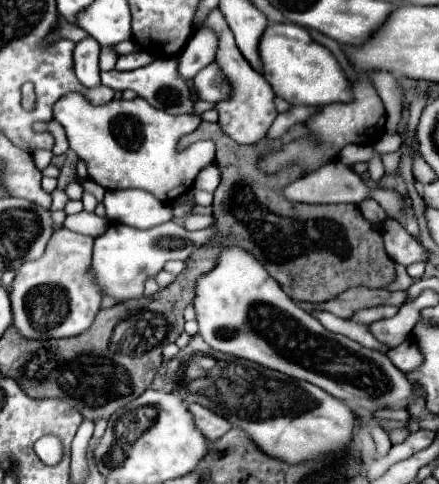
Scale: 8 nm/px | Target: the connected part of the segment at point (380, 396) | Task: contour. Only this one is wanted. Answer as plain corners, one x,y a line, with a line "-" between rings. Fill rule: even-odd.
223,246
215,268
195,280
193,308
199,334
213,350
311,382
367,412
379,408
405,410
417,398
415,384
393,366
387,354
323,328
315,316
299,308
279,288
253,254
239,250
239,246

